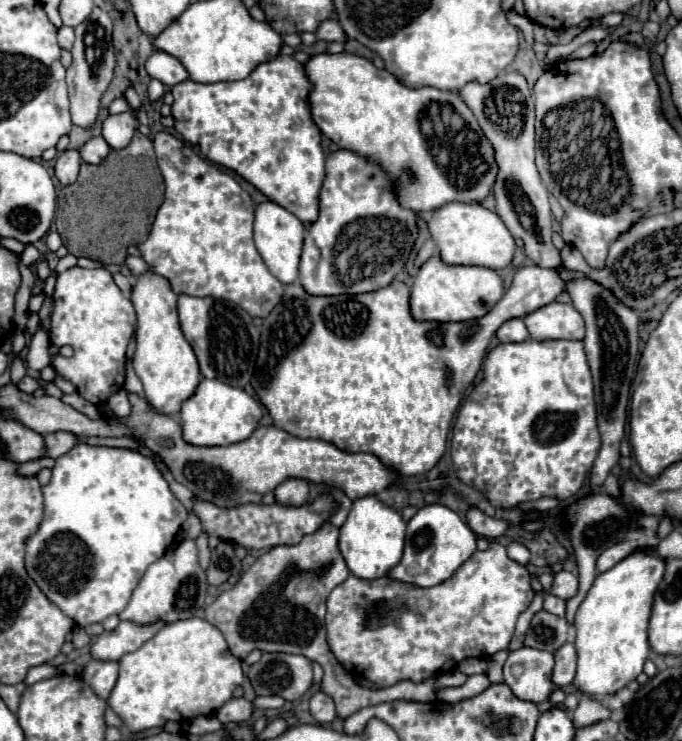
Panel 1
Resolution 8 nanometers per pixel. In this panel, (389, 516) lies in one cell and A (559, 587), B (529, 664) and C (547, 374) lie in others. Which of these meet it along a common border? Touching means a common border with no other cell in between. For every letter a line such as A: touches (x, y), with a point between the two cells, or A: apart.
A: apart
B: apart
C: apart

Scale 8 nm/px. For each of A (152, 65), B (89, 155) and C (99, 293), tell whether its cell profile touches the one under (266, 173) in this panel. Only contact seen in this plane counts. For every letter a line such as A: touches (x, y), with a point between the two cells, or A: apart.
A: touches (178, 82)
B: apart
C: apart

